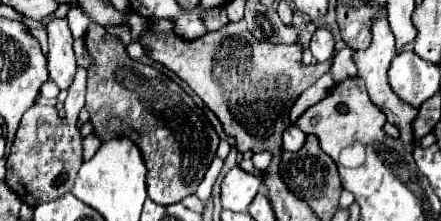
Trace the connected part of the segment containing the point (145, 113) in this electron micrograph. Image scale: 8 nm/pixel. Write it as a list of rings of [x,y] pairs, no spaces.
[[[92,22],[86,36],[84,36],[86,50],[92,58],[88,70],[88,94],[86,94],[86,110],[90,112],[90,120],[94,124],[94,132],[100,134],[102,126],[106,124],[124,124],[124,134],[130,136],[146,162],[148,168],[148,196],[156,204],[174,204],[180,202],[184,196],[196,192],[198,184],[202,182],[212,158],[216,156],[218,148],[218,134],[204,116],[204,112],[194,104],[194,100],[168,76],[164,76],[158,68],[140,64],[132,60],[126,52],[126,44],[108,34],[104,26]]]

